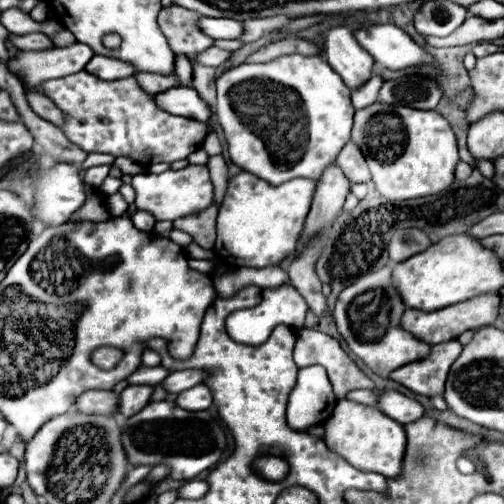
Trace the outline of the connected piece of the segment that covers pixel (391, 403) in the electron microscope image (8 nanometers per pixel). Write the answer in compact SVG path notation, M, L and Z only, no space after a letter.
M384 391L380 395L378 405L380 405L382 413L386 413L390 419L398 421L400 425L408 425L408 423L420 419L424 413L424 407L418 401L406 397L398 391Z

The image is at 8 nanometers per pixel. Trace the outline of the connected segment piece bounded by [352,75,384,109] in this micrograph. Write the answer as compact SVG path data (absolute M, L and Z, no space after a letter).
M376 75L376 77L370 77L368 83L364 83L362 87L354 89L352 91L352 105L354 105L354 109L362 109L362 107L372 105L378 99L378 91L380 91L382 83L384 83L384 79Z

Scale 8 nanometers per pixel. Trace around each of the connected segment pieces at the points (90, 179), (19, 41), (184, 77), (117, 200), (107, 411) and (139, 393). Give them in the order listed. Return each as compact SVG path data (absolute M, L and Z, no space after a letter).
M109 165L91 167L84 172L83 179L90 187L98 189L102 185L104 179L109 175L109 171Z
M30 33L30 35L10 35L8 37L18 49L24 49L24 51L36 51L36 49L52 49L52 39L48 39L48 35L42 35L42 33Z
M176 55L176 67L174 67L174 73L178 75L178 79L180 79L182 85L190 85L190 81L192 81L192 65L190 65L188 57Z
M119 192L112 194L106 198L106 206L112 217L122 216L128 208L127 202Z
M86 391L76 399L80 413L88 415L114 415L118 405L118 393L114 391Z
M128 385L122 393L120 393L120 407L118 407L118 415L122 417L132 417L134 413L138 413L140 409L144 409L144 405L150 403L154 387L150 385Z

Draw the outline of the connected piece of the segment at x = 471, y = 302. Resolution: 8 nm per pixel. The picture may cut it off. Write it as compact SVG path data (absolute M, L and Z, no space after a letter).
M486 293L486 295L472 297L468 301L456 303L456 305L448 305L448 307L432 311L432 313L424 313L424 311L418 311L418 309L406 309L404 317L402 317L402 327L406 331L410 331L414 337L418 337L418 339L422 339L430 345L444 343L444 341L450 341L450 339L458 339L458 335L468 331L468 329L480 329L484 325L492 325L498 317L500 301L502 301L500 295Z

